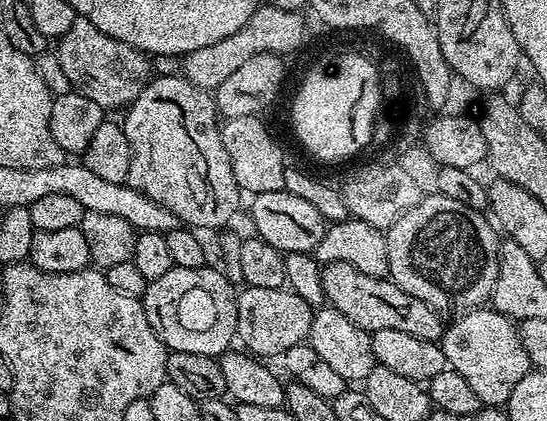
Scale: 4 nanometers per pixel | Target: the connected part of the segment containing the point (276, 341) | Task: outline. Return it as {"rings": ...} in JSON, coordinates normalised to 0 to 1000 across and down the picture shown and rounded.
{"rings":[[[450,679],[433,701],[435,791],[433,810],[455,838],[479,855],[506,853],[527,827],[554,819],[565,805],[576,729],[567,727],[541,694],[527,684],[461,684]]]}

